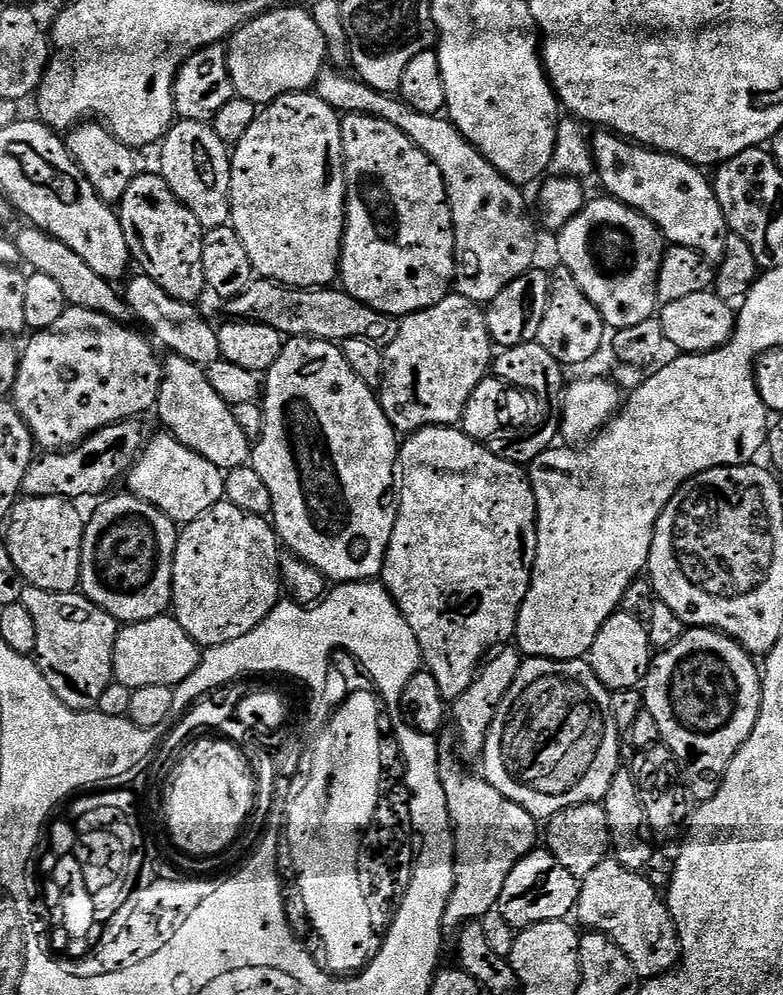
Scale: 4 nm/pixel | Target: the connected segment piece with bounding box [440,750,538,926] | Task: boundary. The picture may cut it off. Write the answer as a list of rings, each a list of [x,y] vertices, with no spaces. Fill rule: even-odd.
[[[448,750],[440,754],[440,777],[442,790],[446,790],[446,802],[450,806],[452,827],[456,833],[456,885],[448,899],[445,925],[463,926],[469,922],[479,921],[484,915],[499,905],[502,886],[506,886],[506,878],[510,878],[510,870],[522,858],[526,858],[537,847],[537,817],[532,816],[522,806],[518,806],[510,798],[506,798],[483,775],[467,772]]]

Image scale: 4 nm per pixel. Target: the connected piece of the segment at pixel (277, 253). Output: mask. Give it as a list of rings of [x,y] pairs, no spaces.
[[[311,91],[289,92],[287,96],[267,105],[257,115],[256,120],[242,134],[242,138],[231,149],[232,177],[230,178],[230,199],[232,201],[232,219],[230,226],[242,238],[242,246],[246,246],[246,254],[250,254],[252,271],[257,277],[274,280],[289,288],[326,288],[337,279],[340,270],[340,247],[344,245],[344,201],[346,185],[344,183],[344,147],[342,146],[342,130],[340,129],[341,113],[336,112],[322,98]]]

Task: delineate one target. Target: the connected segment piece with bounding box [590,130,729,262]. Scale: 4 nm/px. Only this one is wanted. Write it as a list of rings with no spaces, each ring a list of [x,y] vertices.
[[[600,130],[591,137],[592,158],[595,161],[595,175],[600,176],[604,188],[613,200],[621,200],[626,206],[640,212],[647,220],[654,222],[660,235],[672,246],[686,246],[698,250],[707,260],[718,262],[726,250],[728,223],[718,206],[715,187],[703,176],[701,169],[688,160],[672,156],[669,152],[657,152],[655,148],[645,148],[643,144],[633,144],[630,140],[614,132]]]

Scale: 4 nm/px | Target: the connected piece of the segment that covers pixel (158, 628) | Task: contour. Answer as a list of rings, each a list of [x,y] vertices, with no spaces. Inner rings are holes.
[[[168,614],[158,618],[150,618],[146,622],[125,624],[116,633],[114,642],[114,662],[112,674],[115,683],[127,688],[141,688],[142,686],[166,686],[175,689],[200,665],[202,649],[195,644],[178,626],[178,622]]]

